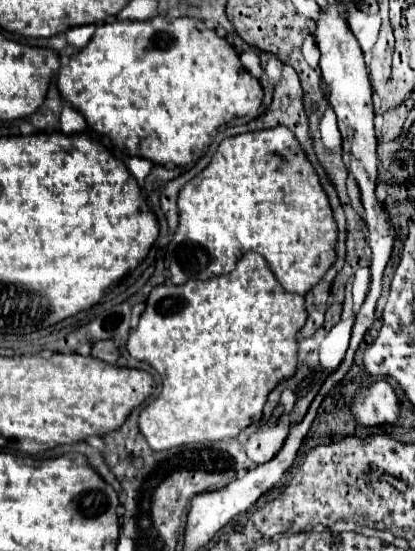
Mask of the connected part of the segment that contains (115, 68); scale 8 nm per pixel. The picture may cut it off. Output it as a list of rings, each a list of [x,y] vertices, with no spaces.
[[[153,17],[153,19],[147,19],[147,21],[109,21],[109,23],[101,23],[97,27],[97,31],[93,33],[91,41],[79,49],[79,53],[69,61],[69,65],[61,67],[59,69],[59,75],[57,75],[57,87],[59,87],[59,93],[65,101],[71,103],[73,109],[81,111],[81,115],[85,117],[87,125],[97,131],[99,135],[107,135],[111,139],[111,143],[115,143],[115,147],[119,151],[123,151],[125,155],[131,155],[131,157],[143,157],[143,159],[149,159],[157,165],[163,165],[163,163],[175,163],[175,165],[189,165],[189,163],[195,163],[199,157],[201,157],[201,149],[207,147],[207,139],[209,135],[219,129],[221,125],[225,125],[227,121],[235,119],[235,117],[245,117],[249,113],[255,113],[261,105],[261,99],[263,99],[263,89],[259,85],[259,81],[255,77],[251,77],[239,63],[239,55],[235,53],[235,49],[223,39],[219,37],[213,29],[207,29],[205,23],[201,23],[199,19],[193,19],[193,17],[177,17],[177,19],[171,19],[171,17]]]

